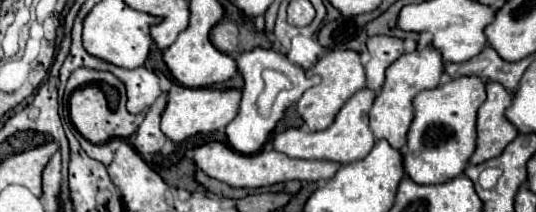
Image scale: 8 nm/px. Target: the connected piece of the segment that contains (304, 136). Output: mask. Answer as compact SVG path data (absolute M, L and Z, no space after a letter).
M370 89L354 93L344 103L334 123L326 131L312 133L308 129L286 129L276 137L272 137L272 149L276 149L278 153L286 153L288 157L294 157L294 159L320 159L320 161L334 161L340 165L348 165L350 161L360 161L374 147L374 135L368 127L368 111L374 103L374 97L376 93Z

